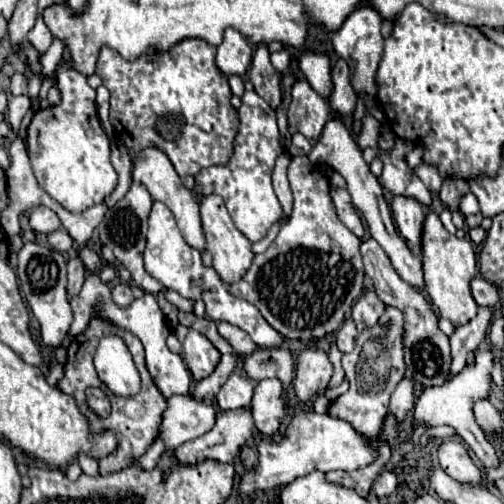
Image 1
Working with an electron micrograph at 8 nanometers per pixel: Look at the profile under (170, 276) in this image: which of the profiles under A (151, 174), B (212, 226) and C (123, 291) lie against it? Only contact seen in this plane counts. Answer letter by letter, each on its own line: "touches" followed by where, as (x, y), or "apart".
A: touches (177, 225)
B: touches (219, 276)
C: apart

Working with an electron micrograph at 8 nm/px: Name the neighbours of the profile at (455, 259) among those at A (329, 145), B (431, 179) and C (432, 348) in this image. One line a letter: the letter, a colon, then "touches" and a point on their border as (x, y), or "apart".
A: touches (422, 272)
B: apart
C: touches (430, 302)

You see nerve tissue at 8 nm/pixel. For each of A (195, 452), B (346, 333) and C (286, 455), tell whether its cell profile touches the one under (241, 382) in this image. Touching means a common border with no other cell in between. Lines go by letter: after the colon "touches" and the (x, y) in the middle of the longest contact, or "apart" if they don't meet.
A: touches (233, 409)
B: apart
C: apart

